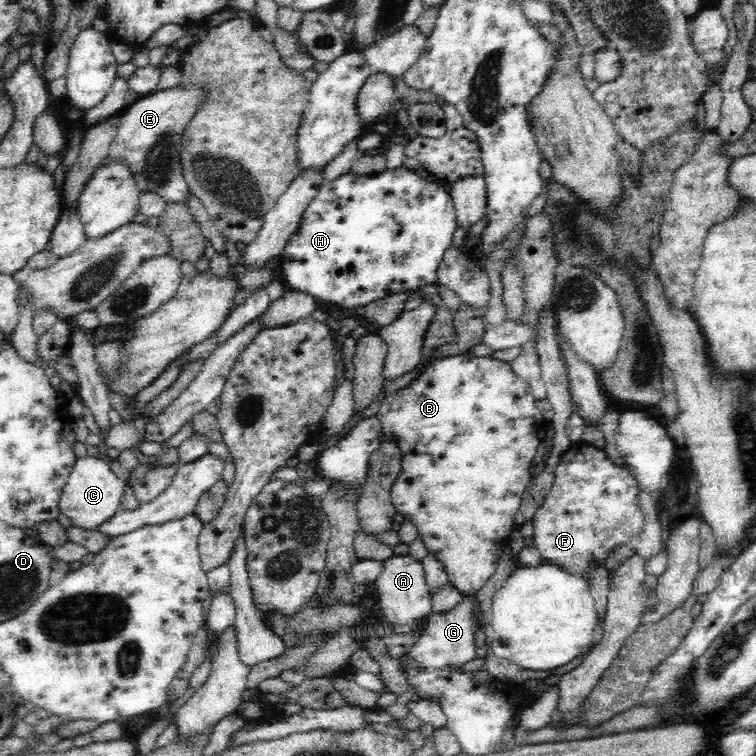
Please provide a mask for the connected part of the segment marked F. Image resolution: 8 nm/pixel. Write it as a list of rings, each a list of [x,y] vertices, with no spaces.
[[[582,441],[573,443],[568,452],[560,456],[560,464],[556,466],[556,480],[554,480],[552,492],[546,496],[546,500],[544,500],[544,504],[540,506],[540,510],[534,514],[534,546],[540,551],[541,557],[546,558],[546,561],[552,564],[558,564],[558,566],[563,567],[564,570],[572,574],[584,576],[598,565],[604,565],[603,562],[608,556],[608,552],[614,550],[616,546],[620,546],[621,544],[626,545],[630,543],[636,535],[642,534],[643,528],[647,526],[647,514],[640,511],[640,507],[638,507],[638,485],[640,484],[634,475],[634,472],[632,472],[629,467],[614,465],[603,449]]]

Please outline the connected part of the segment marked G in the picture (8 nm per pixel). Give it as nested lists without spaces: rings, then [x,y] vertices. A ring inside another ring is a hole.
[[[466,594],[456,606],[443,613],[432,612],[428,616],[427,627],[422,630],[418,642],[400,658],[400,669],[404,675],[405,668],[410,663],[416,663],[420,671],[428,669],[443,669],[447,666],[458,666],[470,662],[477,658],[476,638],[474,638],[474,621],[472,621],[472,612],[474,606],[474,594]],[[426,667],[426,670],[423,668]]]

